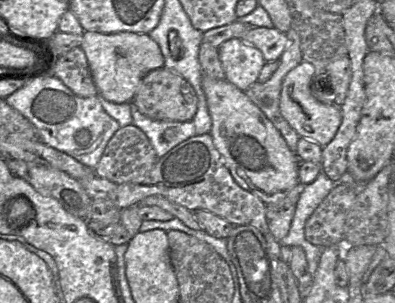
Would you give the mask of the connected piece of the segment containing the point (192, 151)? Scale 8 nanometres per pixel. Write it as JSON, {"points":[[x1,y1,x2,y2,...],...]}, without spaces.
{"points":[[210,133,195,135,180,143,159,158,142,180,118,184,108,199,122,210,140,206,140,201,153,195,162,196,191,211,198,209,209,211,235,226,253,226,264,235,269,232,267,204,237,184]]}

